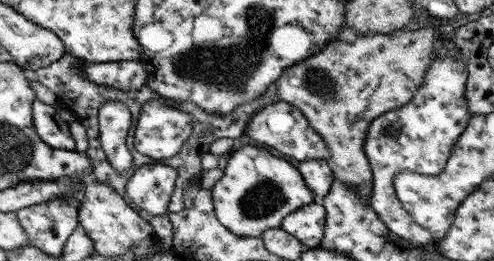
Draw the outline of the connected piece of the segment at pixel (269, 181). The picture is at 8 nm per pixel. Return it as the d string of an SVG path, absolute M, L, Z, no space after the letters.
M251 144L233 150L229 155L224 175L212 187L215 213L219 221L232 233L242 237L261 237L267 229L280 228L284 219L301 207L319 200L304 182L299 168L285 159L270 154Z

